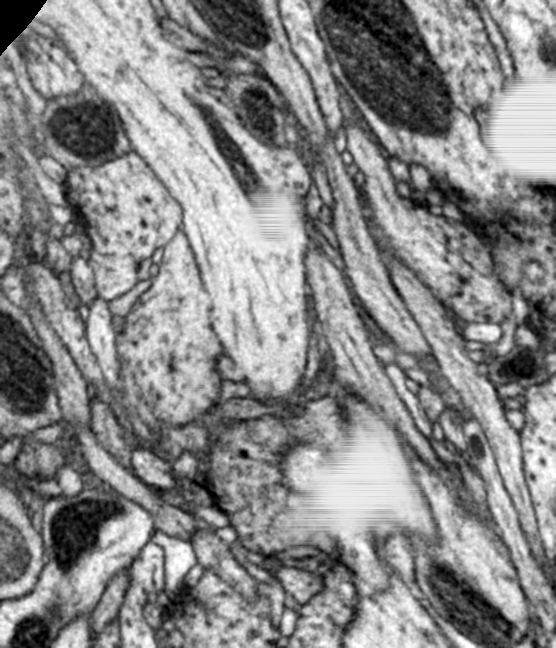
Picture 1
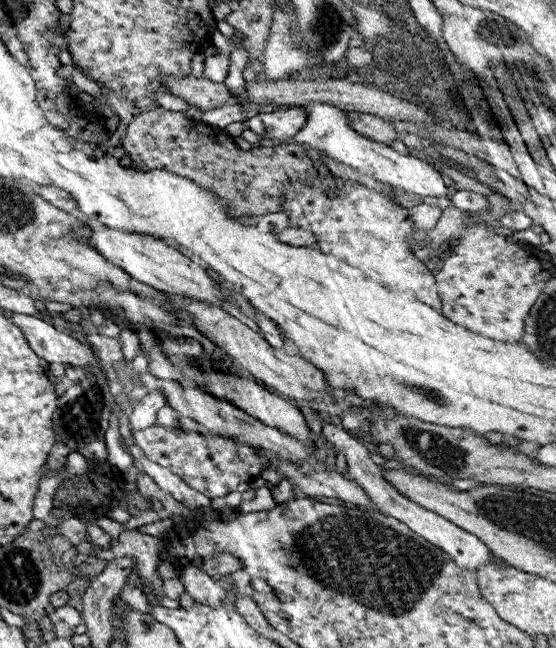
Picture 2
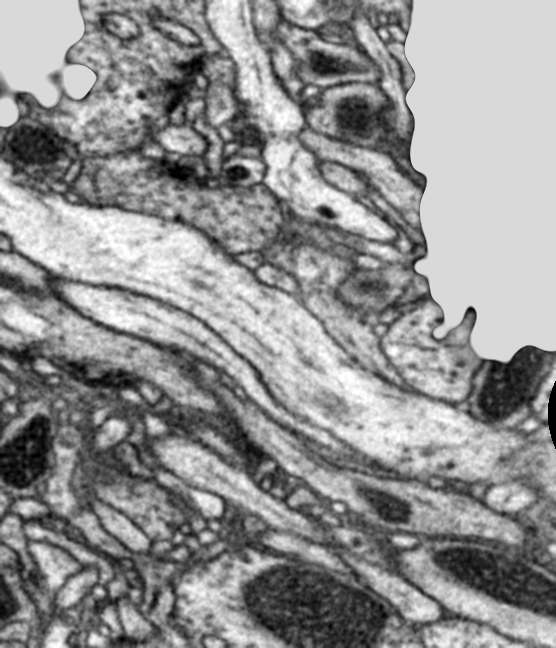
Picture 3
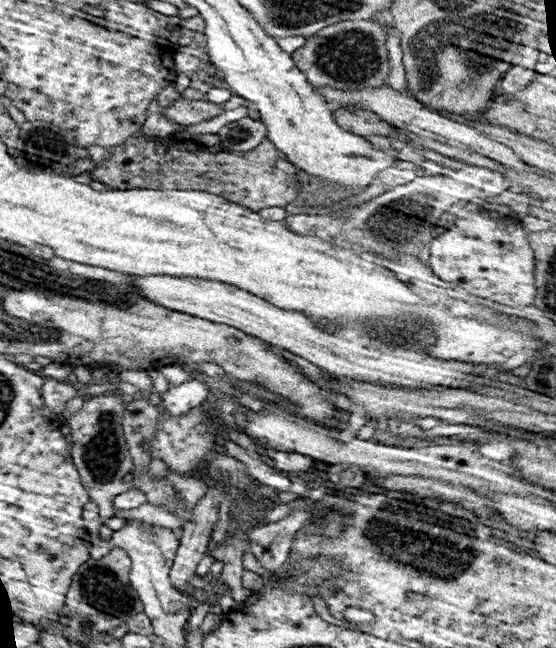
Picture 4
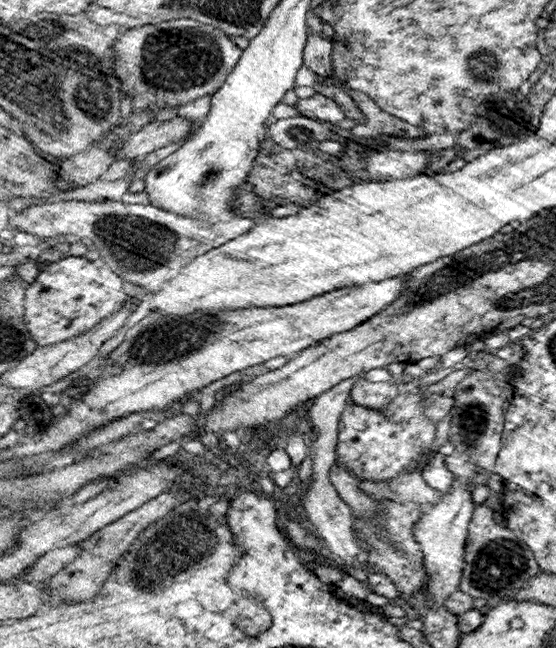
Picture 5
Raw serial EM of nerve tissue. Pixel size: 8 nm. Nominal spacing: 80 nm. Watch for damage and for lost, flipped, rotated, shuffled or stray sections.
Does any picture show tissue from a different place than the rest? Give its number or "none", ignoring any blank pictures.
none

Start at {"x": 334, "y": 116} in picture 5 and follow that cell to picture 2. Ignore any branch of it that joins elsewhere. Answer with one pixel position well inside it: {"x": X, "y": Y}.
{"x": 203, "y": 95}

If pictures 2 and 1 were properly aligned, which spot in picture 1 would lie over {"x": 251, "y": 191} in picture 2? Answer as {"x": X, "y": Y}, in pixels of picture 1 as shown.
{"x": 217, "y": 430}

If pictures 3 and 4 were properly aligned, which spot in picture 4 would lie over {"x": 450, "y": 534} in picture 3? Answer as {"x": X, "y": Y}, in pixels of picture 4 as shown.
{"x": 545, "y": 429}

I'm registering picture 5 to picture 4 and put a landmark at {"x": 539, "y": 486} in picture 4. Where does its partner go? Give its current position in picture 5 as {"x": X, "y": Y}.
{"x": 56, "y": 526}

